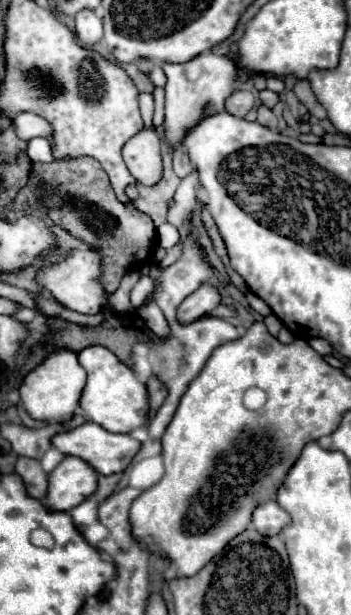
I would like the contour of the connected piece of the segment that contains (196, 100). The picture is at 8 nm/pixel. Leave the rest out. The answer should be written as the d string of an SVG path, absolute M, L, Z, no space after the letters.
M205 51L187 63L161 63L167 85L165 85L165 141L175 151L183 145L187 131L199 125L205 117L217 115L225 111L225 99L233 93L233 85L237 81L237 61L227 55L215 55Z

